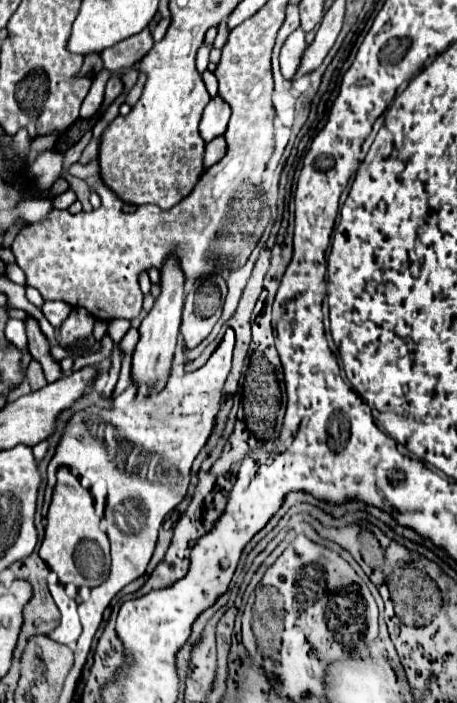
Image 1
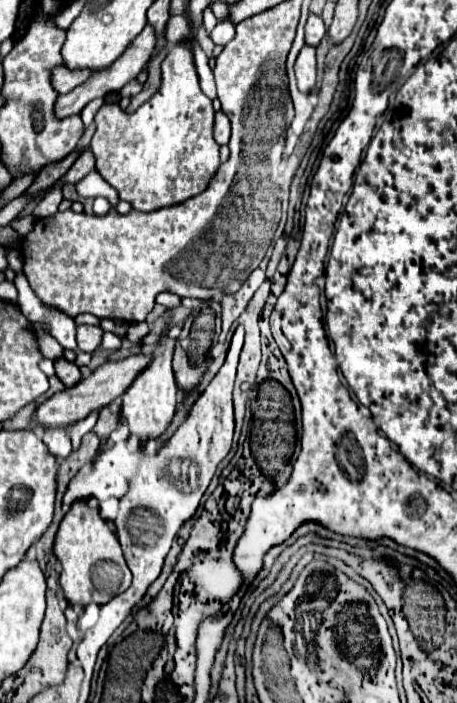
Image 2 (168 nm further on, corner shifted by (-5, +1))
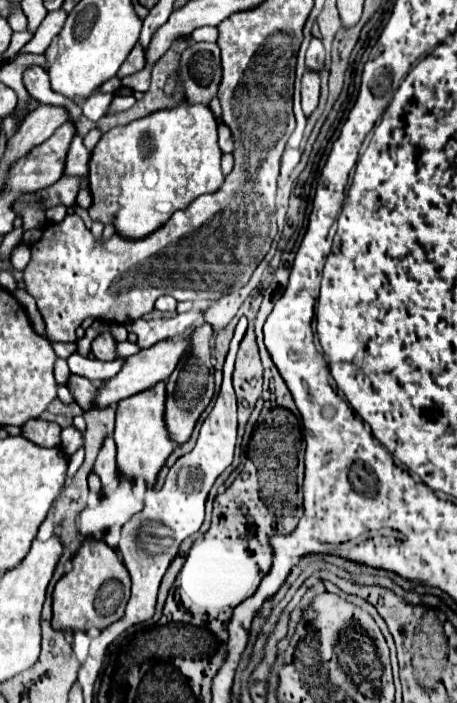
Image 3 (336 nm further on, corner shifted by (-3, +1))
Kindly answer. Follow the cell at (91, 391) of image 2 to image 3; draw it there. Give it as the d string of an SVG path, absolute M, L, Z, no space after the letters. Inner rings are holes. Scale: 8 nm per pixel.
M180 338L180 340L162 340L146 350L140 350L138 354L126 358L122 370L108 382L104 382L104 388L98 390L98 396L96 396L96 406L98 408L106 408L118 400L124 400L124 398L130 398L138 392L144 392L144 390L150 390L152 386L156 386L156 382L164 382L172 370L178 366L180 358L190 350L190 338Z

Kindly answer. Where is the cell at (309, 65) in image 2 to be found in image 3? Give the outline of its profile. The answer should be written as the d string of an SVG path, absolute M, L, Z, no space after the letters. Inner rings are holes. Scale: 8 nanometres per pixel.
M306 70L304 78L302 78L302 110L304 110L304 116L310 116L316 110L318 98L320 98L320 78L316 72Z

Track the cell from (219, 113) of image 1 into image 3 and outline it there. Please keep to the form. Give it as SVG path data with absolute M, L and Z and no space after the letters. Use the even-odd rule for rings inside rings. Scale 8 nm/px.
M220 124L218 126L218 136L220 136L220 148L222 148L222 152L232 152L234 150L234 140L232 140L232 134L230 134L228 126Z

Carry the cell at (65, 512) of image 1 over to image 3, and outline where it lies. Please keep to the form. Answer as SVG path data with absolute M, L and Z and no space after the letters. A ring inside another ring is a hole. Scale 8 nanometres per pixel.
M84 540L82 546L76 552L72 564L74 564L74 568L68 574L64 574L54 588L52 628L62 630L62 632L66 632L66 630L88 632L90 628L106 628L116 616L120 618L124 614L124 606L126 606L128 596L130 596L130 576L128 576L126 566L120 562L118 552L108 548L108 544L102 542L102 540ZM106 580L118 580L124 586L124 598L118 602L114 614L106 612L104 616L98 616L98 612L94 608L94 602L96 602L96 594L98 594L100 586Z

